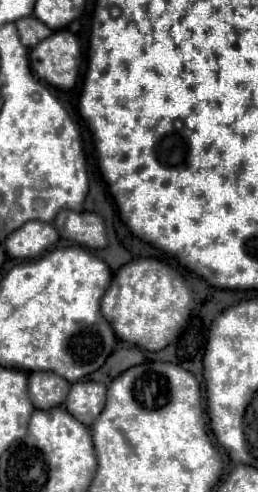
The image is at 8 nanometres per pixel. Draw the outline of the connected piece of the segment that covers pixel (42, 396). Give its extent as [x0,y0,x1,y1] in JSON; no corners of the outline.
[28,371,70,409]

